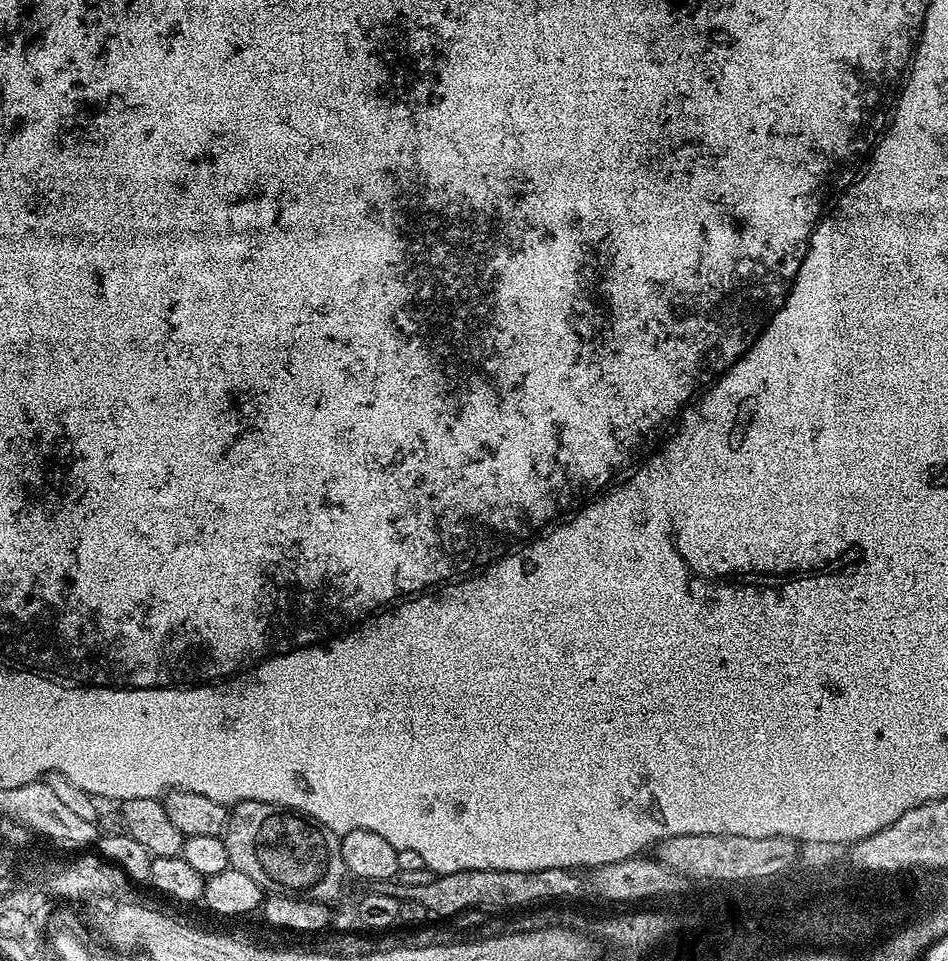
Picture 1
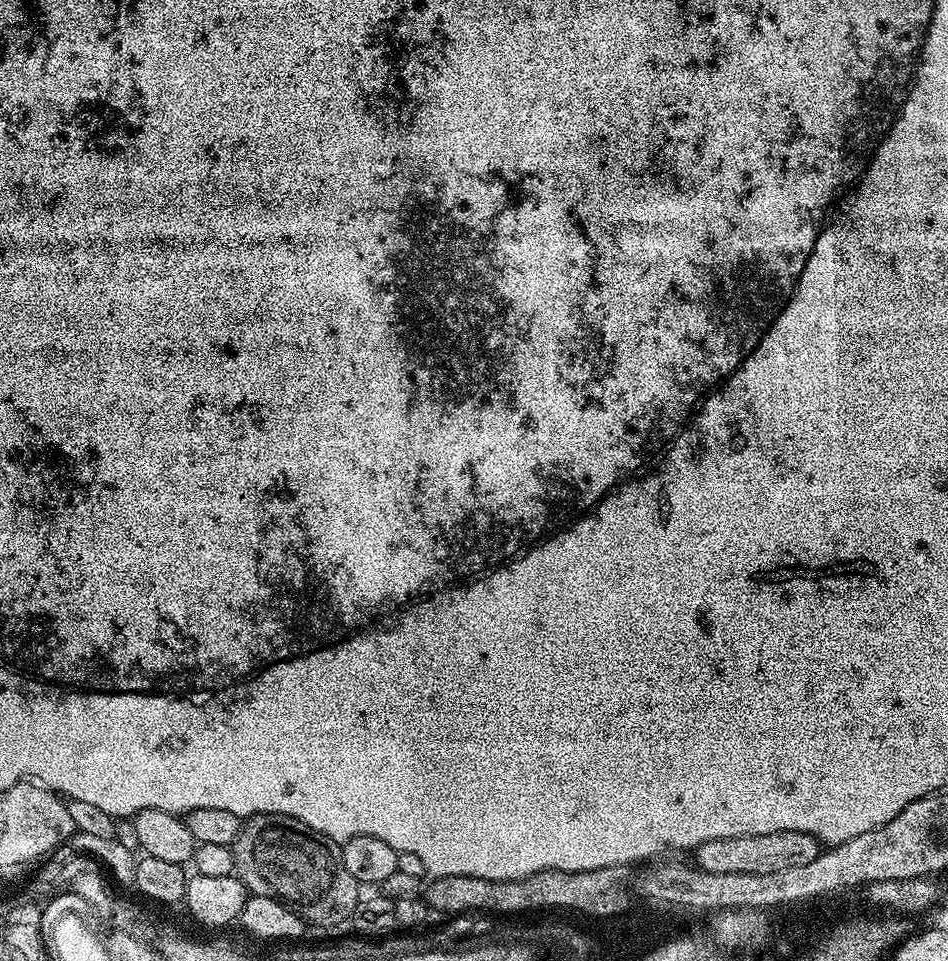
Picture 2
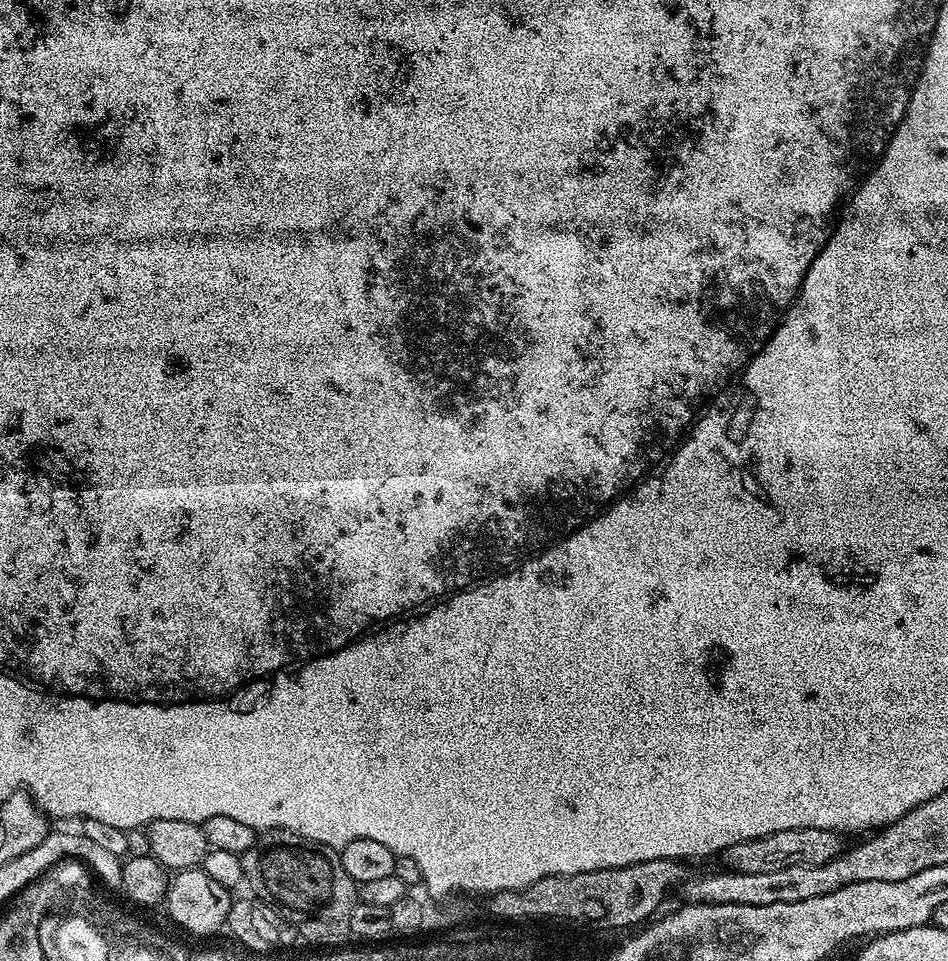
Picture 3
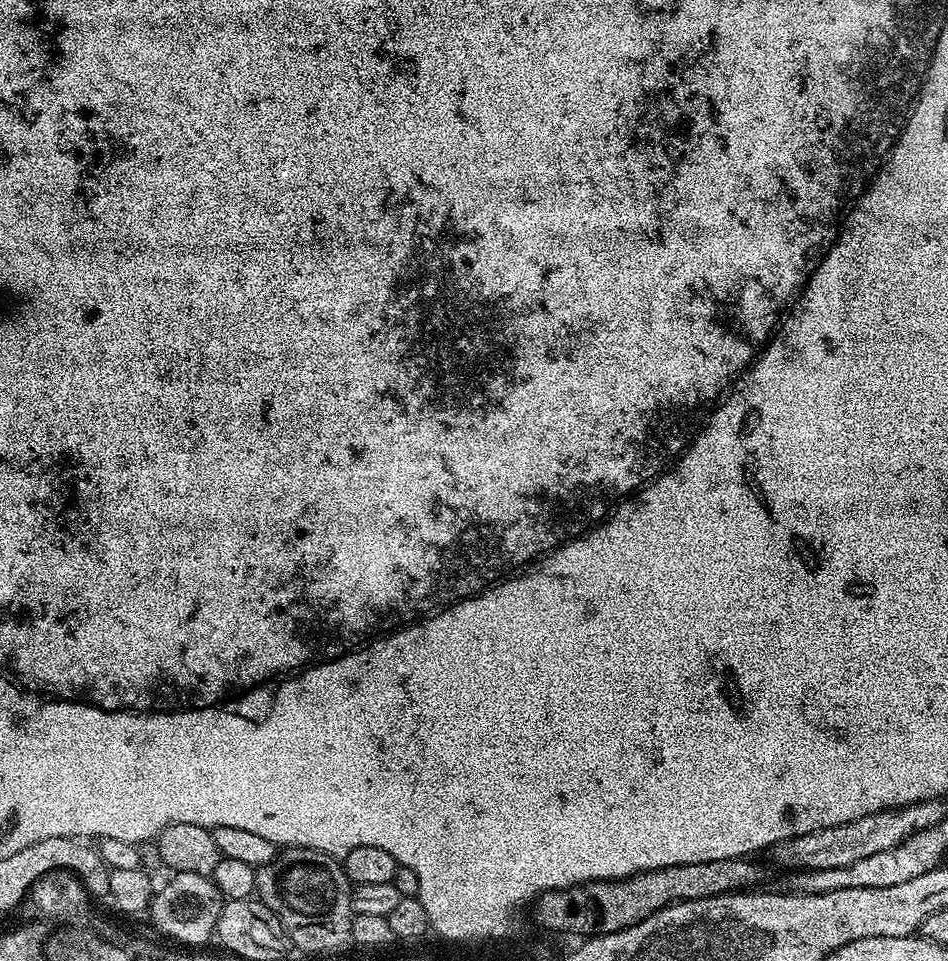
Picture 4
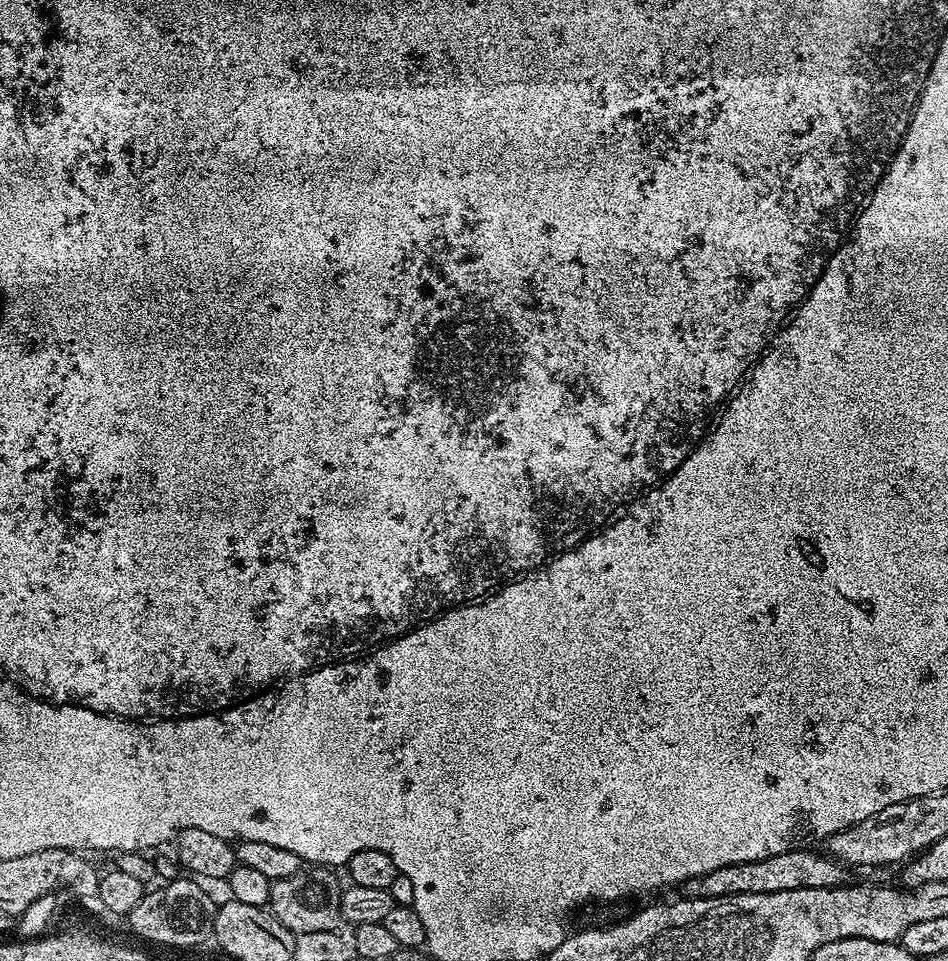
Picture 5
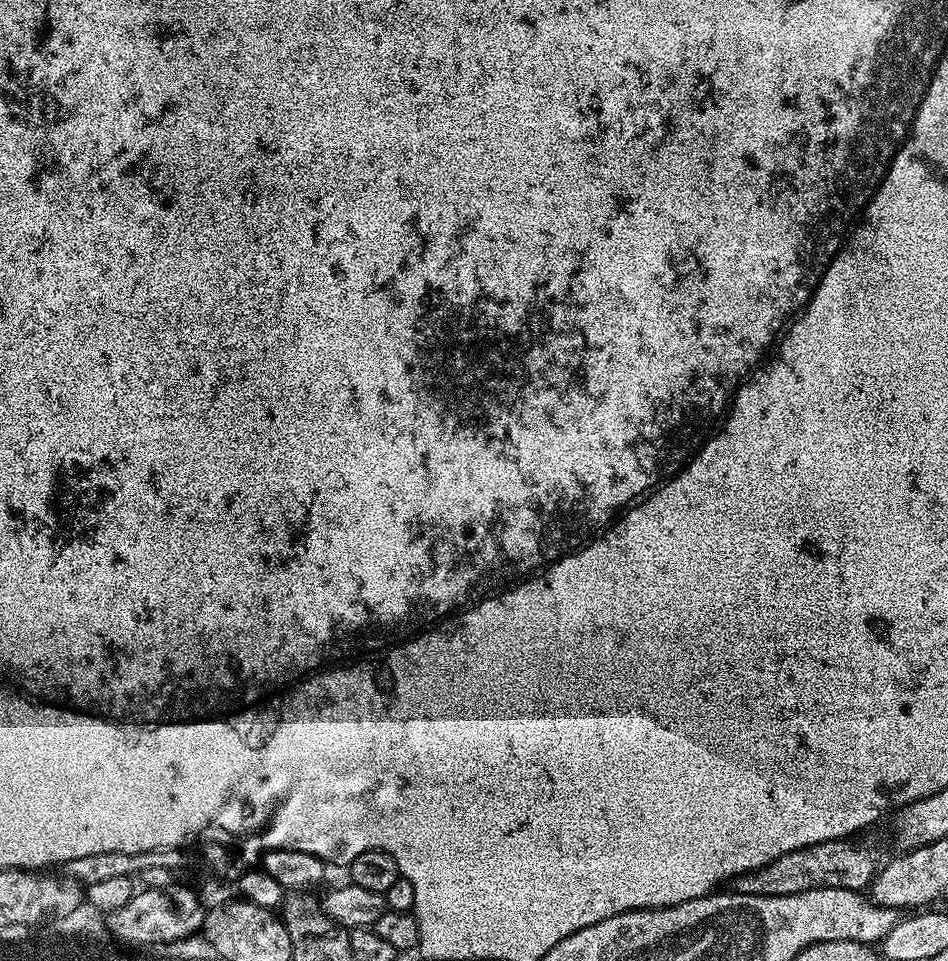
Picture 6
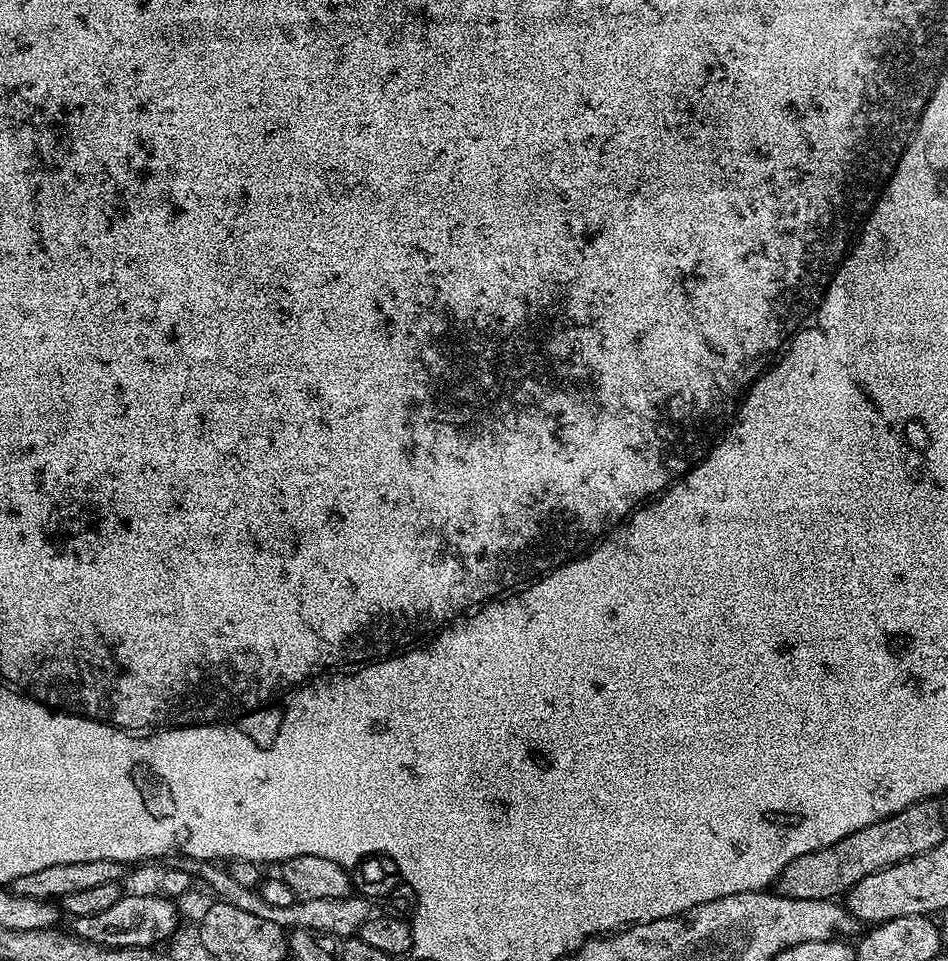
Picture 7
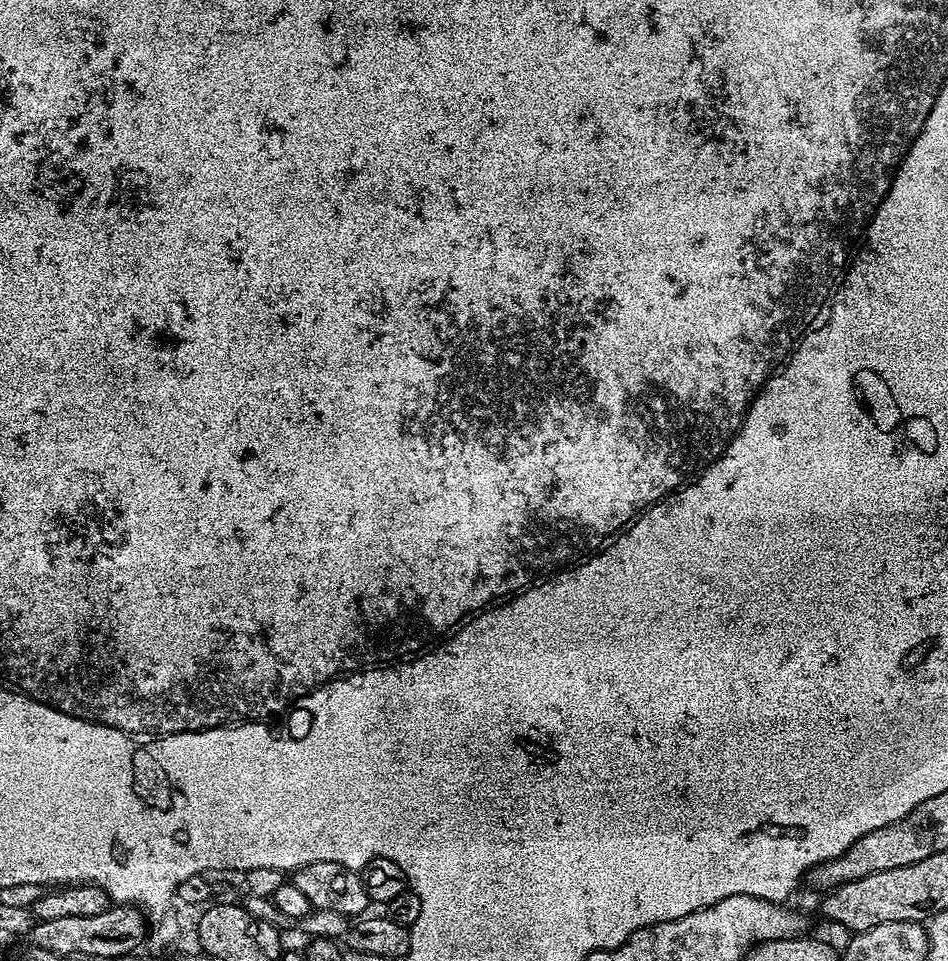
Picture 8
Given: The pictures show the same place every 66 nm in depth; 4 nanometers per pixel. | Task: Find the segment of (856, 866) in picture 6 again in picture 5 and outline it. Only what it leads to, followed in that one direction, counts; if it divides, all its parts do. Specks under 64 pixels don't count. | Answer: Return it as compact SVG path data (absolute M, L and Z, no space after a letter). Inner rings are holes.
M793 850L791 852L783 852L782 854L774 854L770 858L762 858L758 862L738 862L734 866L722 866L719 870L712 870L710 874L702 874L698 878L693 880L687 880L682 886L682 892L685 897L688 898L726 898L727 896L733 896L734 894L778 894L782 890L802 890L803 888L839 888L849 883L850 877L848 877L849 869L845 865L841 864L839 860L832 859L831 856L820 852L800 852L804 850Z

